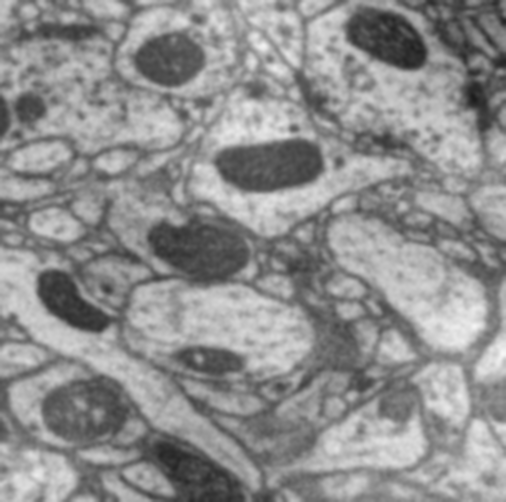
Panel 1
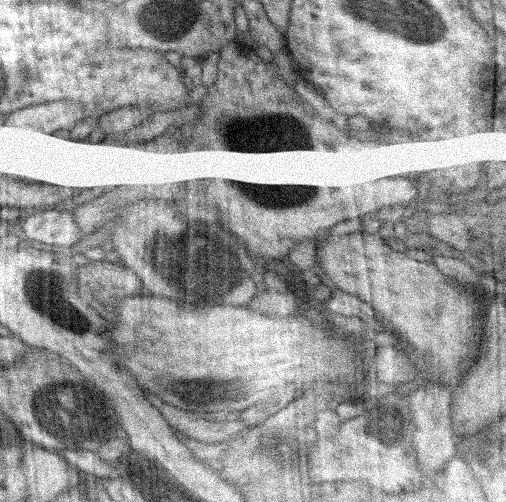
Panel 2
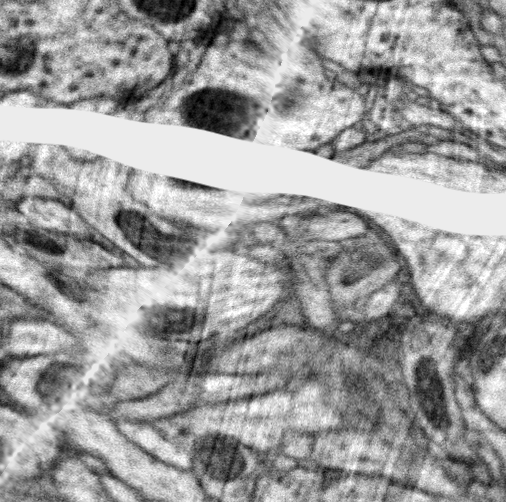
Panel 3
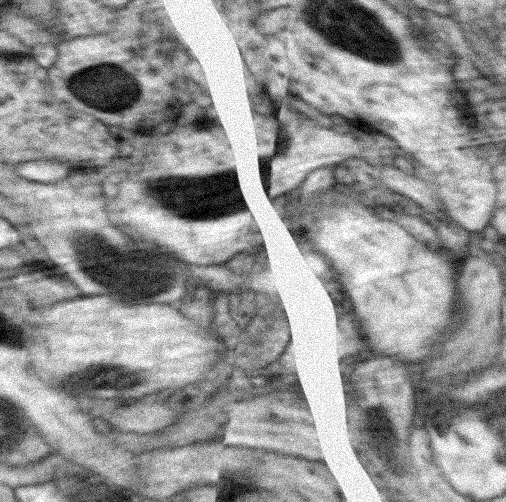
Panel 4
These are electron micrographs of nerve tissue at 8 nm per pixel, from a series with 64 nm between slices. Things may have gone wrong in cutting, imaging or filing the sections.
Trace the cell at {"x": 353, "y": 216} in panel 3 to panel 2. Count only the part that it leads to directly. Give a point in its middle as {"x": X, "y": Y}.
{"x": 347, "y": 305}

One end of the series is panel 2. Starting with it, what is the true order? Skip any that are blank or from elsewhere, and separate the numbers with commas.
2, 1, 4, 3

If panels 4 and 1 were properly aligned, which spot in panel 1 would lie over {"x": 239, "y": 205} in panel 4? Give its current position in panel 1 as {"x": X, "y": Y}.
{"x": 287, "y": 178}

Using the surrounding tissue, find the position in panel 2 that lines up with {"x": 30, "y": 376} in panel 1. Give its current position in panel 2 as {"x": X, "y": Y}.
{"x": 15, "y": 371}

